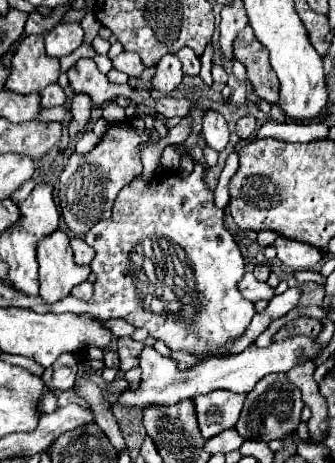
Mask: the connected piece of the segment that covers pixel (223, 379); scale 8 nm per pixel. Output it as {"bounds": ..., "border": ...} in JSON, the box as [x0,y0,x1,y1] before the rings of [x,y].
{"bounds":[119,338,319,408],"border":[[[289,338],[283,342],[273,342],[267,348],[249,346],[239,354],[233,354],[229,358],[205,358],[197,362],[193,368],[181,370],[179,362],[165,356],[161,356],[153,346],[145,346],[141,352],[141,370],[143,370],[143,382],[137,390],[129,390],[119,394],[119,402],[133,408],[149,408],[149,406],[173,406],[181,400],[193,398],[195,394],[207,394],[211,390],[231,390],[231,392],[251,392],[253,386],[267,374],[273,372],[287,372],[291,366],[295,366],[301,360],[301,352],[305,352],[307,358],[315,358],[319,346],[313,338]]]}

